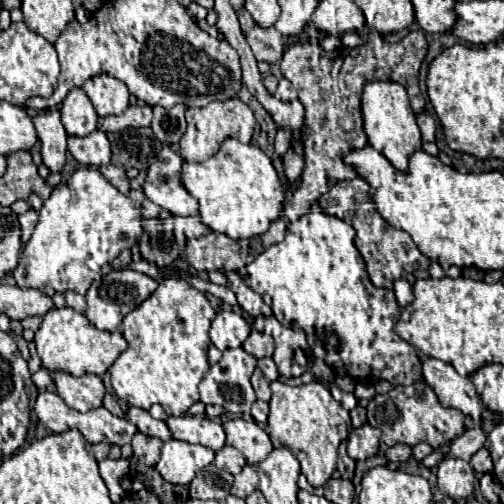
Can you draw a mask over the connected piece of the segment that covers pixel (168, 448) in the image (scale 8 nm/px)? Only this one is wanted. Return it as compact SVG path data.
M170 440L162 446L156 470L170 484L190 484L194 474L214 460L214 452L200 444Z

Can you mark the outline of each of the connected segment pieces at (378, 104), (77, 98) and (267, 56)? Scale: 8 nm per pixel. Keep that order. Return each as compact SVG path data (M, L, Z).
M368 82L362 94L362 116L364 116L364 132L368 136L370 146L380 154L384 154L396 170L406 172L408 158L422 148L420 128L416 124L416 114L410 108L406 90L396 82Z
M82 88L68 92L60 114L62 124L70 136L88 136L98 128L98 114Z
M254 26L248 34L246 40L256 56L256 60L264 60L268 64L276 64L282 60L284 54L284 44L282 44L282 36L276 28L260 28Z

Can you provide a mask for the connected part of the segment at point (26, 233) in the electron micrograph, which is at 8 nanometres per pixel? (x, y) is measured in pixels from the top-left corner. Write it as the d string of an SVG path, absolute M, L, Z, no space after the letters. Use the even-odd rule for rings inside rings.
M28 208L22 216L20 216L20 226L22 226L22 244L26 244L26 240L32 236L34 226L38 222L38 212Z

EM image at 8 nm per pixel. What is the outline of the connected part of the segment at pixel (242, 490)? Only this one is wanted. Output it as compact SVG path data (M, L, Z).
M246 464L246 466L242 468L242 472L234 478L232 494L238 496L238 498L246 498L246 496L250 496L256 488L258 488L258 472L256 472L256 466Z

